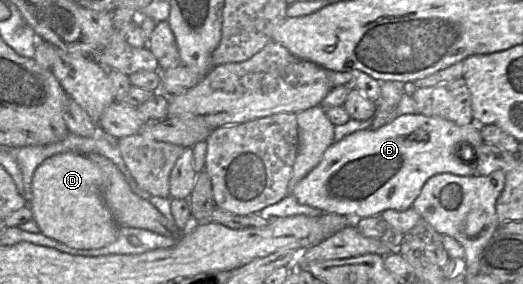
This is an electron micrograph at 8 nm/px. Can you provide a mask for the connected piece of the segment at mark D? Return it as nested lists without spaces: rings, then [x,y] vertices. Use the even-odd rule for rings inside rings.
[[[58,153],[38,166],[29,207],[42,234],[72,248],[98,249],[118,237],[119,225],[102,194],[101,170],[85,154]]]

